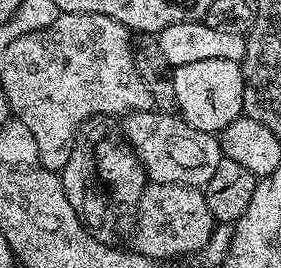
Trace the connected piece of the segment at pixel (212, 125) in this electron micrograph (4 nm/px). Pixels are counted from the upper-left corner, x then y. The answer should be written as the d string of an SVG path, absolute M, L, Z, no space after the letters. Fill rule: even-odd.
M191 61L191 65L179 65L173 68L173 84L175 85L176 110L187 125L197 131L220 133L231 121L242 118L243 105L243 73L240 63L235 61Z

